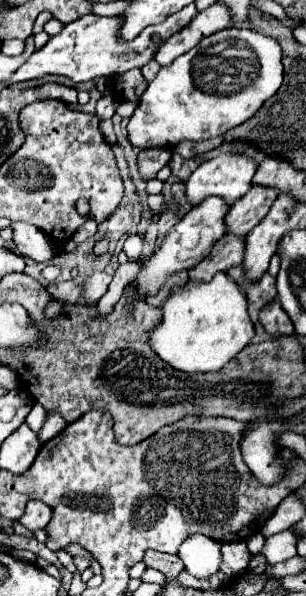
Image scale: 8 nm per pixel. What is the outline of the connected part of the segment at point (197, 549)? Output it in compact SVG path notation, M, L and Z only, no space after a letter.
M192 535L180 545L178 557L182 559L190 575L208 579L214 573L218 573L220 559L222 559L220 543L204 535Z

